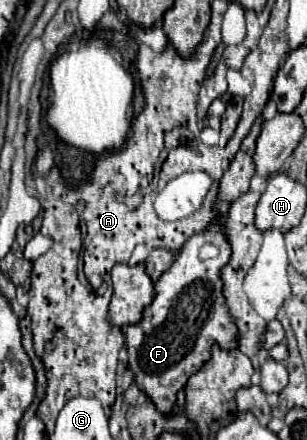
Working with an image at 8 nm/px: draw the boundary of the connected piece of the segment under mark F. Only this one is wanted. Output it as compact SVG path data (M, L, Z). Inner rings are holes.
M215 221L205 233L187 241L169 271L165 271L155 283L157 295L143 311L141 323L125 329L129 367L135 371L135 383L153 399L161 413L169 413L173 409L177 391L181 391L187 379L211 357L213 343L221 345L223 349L237 347L237 327L225 309L225 299L221 293L219 269L225 265L225 261L229 261L229 243L221 231L223 225ZM205 245L213 245L217 253L207 257L207 253L203 253Z

